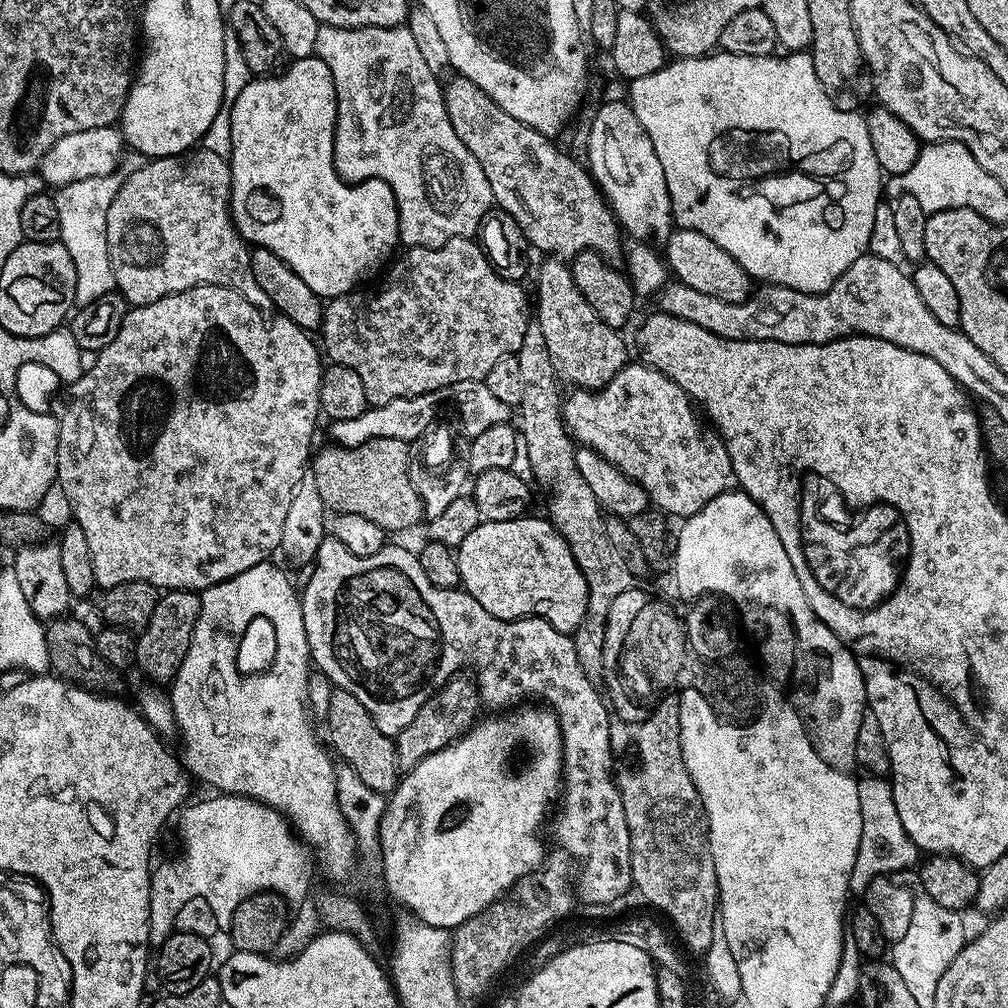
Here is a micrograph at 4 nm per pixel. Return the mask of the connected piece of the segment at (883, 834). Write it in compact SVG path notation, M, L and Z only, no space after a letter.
M861 775L855 788L858 790L858 802L862 810L862 838L858 842L858 858L854 858L854 870L848 886L853 893L862 894L866 886L874 882L874 878L915 869L918 864L918 849L906 834L902 818L898 818L898 806L894 804L892 786L885 777Z

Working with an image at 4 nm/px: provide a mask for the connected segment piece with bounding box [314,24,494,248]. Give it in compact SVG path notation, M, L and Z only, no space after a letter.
M321 24L314 53L326 62L336 91L336 133L332 161L349 184L381 180L390 186L400 215L400 244L408 248L441 248L450 238L475 237L494 201L490 182L474 154L450 126L441 81L422 58L407 26L339 28Z

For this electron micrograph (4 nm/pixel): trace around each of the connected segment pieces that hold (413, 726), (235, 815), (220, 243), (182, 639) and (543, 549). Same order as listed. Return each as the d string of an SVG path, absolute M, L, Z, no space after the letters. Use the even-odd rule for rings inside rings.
M457 674L432 695L414 714L410 726L406 726L395 736L396 753L401 769L407 770L422 762L432 752L442 750L457 736L463 736L474 721L481 715L482 701L480 691L476 689L475 679L471 675ZM477 715L477 716L476 716ZM476 716L476 717L475 717Z
M212 794L209 800L200 800L197 804L189 803L183 809L184 817L180 820L180 836L184 839L184 853L181 854L180 860L176 860L173 864L164 864L158 867L152 873L152 885L150 886L150 918L148 919L148 943L152 946L159 946L174 931L176 923L176 915L178 910L182 910L185 902L190 902L190 898L198 898L204 896L206 902L210 902L210 906L216 909L216 922L221 929L228 930L232 926L232 915L234 910L247 896L253 896L255 892L276 892L289 905L296 906L300 904L308 896L308 891L312 888L312 872L314 876L314 860L310 855L309 849L303 840L294 835L294 829L287 819L276 809L268 807L267 804L261 804L258 800L249 800L247 796L230 796L227 794Z
M203 146L180 156L157 156L144 162L137 172L129 171L106 214L106 242L116 288L129 305L158 302L158 298L166 298L196 284L213 284L242 294L255 308L272 308L270 298L266 298L258 282L254 282L249 245L232 222L231 163Z
M168 590L154 606L154 614L136 642L136 664L152 682L171 682L192 641L196 619L200 616L200 592Z
M532 515L510 518L506 522L486 520L470 530L470 534L462 538L460 547L455 549L461 585L464 591L480 603L482 610L490 610L494 618L525 620L527 616L537 616L550 622L554 630L575 633L587 615L586 578L571 553L568 541L562 538L562 534L558 534L551 520L543 515Z

